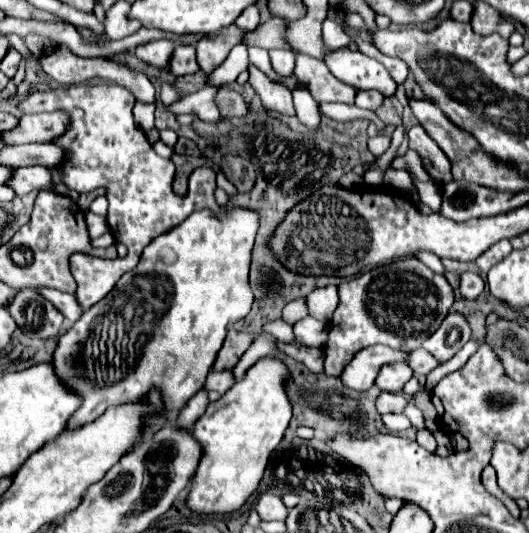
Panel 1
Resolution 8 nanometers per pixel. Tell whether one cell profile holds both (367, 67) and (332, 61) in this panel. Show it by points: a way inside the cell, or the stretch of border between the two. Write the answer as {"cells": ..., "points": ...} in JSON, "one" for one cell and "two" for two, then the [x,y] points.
{"cells":"one","points":[[361,67]]}

